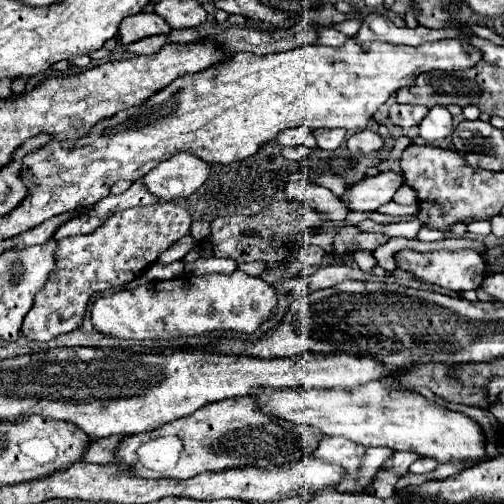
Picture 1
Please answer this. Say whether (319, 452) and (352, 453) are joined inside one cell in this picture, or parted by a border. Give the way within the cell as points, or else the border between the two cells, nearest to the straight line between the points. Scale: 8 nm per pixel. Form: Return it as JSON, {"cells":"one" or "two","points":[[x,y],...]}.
{"cells":"one","points":[[335,453]]}

